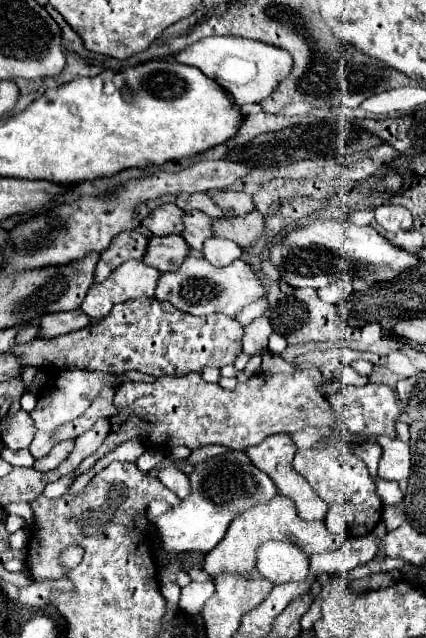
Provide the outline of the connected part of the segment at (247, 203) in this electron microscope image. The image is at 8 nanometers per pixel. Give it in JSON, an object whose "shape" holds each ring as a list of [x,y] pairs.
{"shape":[[[210,191],[208,193],[212,197],[212,201],[224,211],[226,217],[234,217],[234,215],[246,215],[254,209],[252,197],[244,191]]]}

